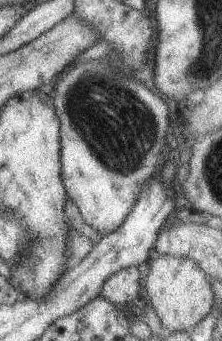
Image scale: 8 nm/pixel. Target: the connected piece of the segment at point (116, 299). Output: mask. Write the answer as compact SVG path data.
M136 266L120 268L119 272L115 272L105 280L99 297L105 298L111 304L129 310L131 302L142 294L143 290L139 286L141 281L142 268Z

